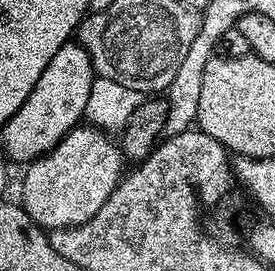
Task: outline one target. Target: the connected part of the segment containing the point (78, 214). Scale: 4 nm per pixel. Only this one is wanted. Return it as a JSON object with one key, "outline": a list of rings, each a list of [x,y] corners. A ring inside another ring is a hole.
{"outline":[[[81,125],[41,159],[33,159],[27,164],[25,171],[28,172],[24,175],[18,199],[37,227],[77,227],[90,221],[90,217],[106,205],[126,171],[126,160],[119,146],[108,139],[111,138],[99,127]]]}

